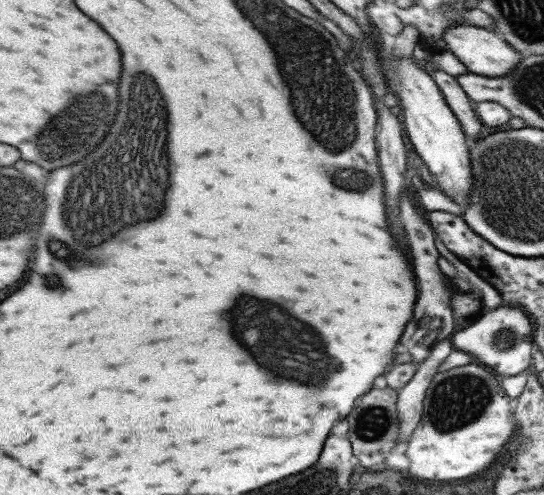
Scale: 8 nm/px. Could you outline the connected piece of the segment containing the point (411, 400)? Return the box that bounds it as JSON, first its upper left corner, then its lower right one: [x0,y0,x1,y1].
[396,338,454,441]

